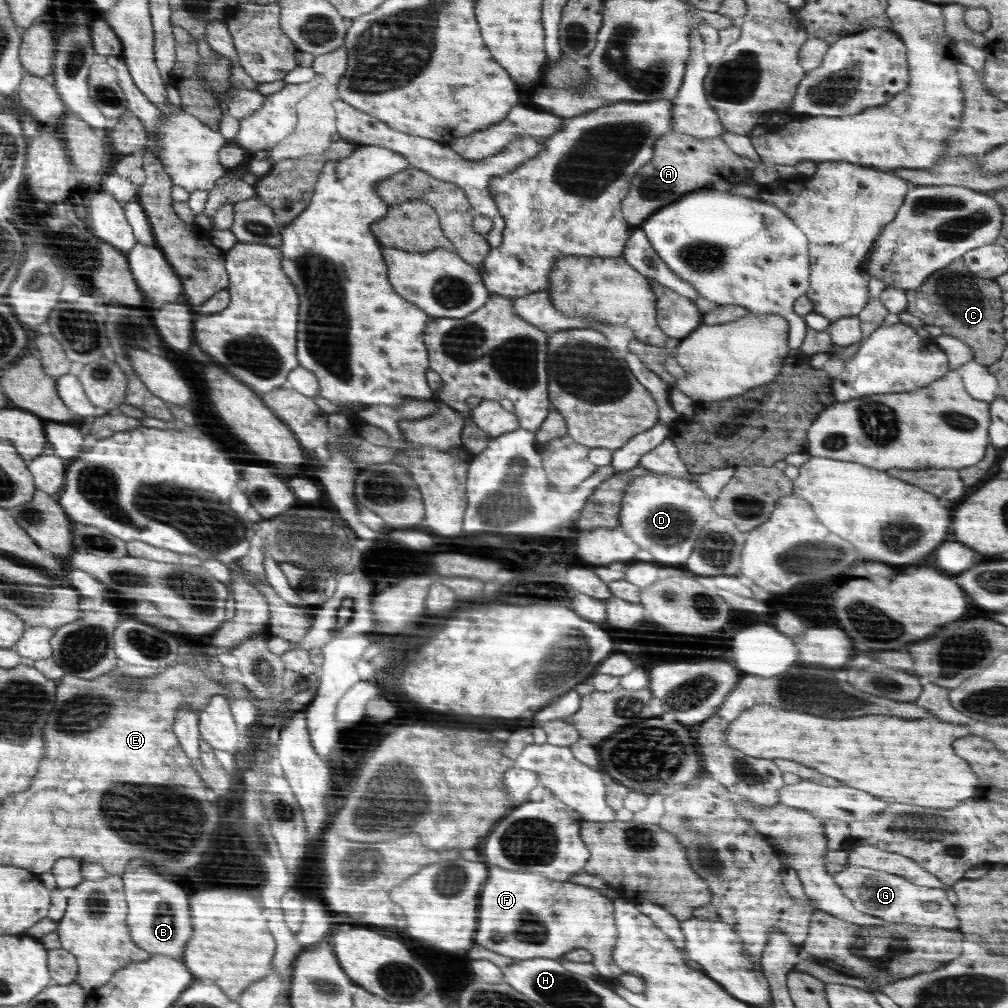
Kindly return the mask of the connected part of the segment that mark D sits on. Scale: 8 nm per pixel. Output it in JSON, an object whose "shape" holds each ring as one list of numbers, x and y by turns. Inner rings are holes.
{"shape":[[644,474,625,488,619,527,642,550,648,550,656,562,684,562,707,522,715,518,710,500,696,481,666,474]]}

